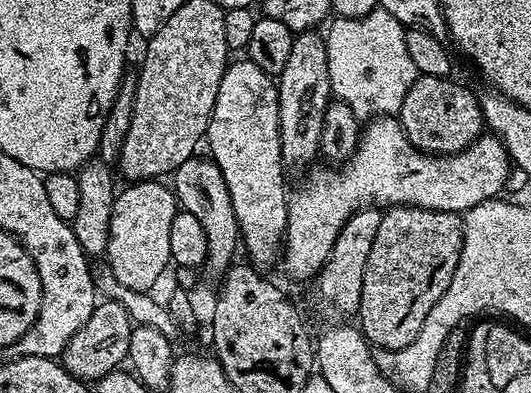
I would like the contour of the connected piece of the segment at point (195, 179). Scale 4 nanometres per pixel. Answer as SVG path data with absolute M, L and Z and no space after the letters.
M193 156L186 160L186 164L179 166L174 175L174 193L177 203L195 216L206 228L206 252L208 260L206 270L216 276L222 276L233 265L232 258L238 254L238 247L241 245L240 229L234 216L234 204L230 200L230 192L226 188L226 180L222 180L222 168L210 156Z

